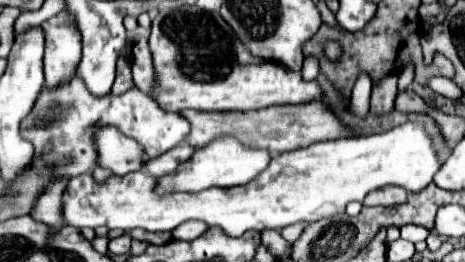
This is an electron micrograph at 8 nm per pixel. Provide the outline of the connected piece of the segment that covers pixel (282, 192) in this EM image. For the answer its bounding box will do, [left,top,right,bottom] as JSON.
[64,123,442,237]

